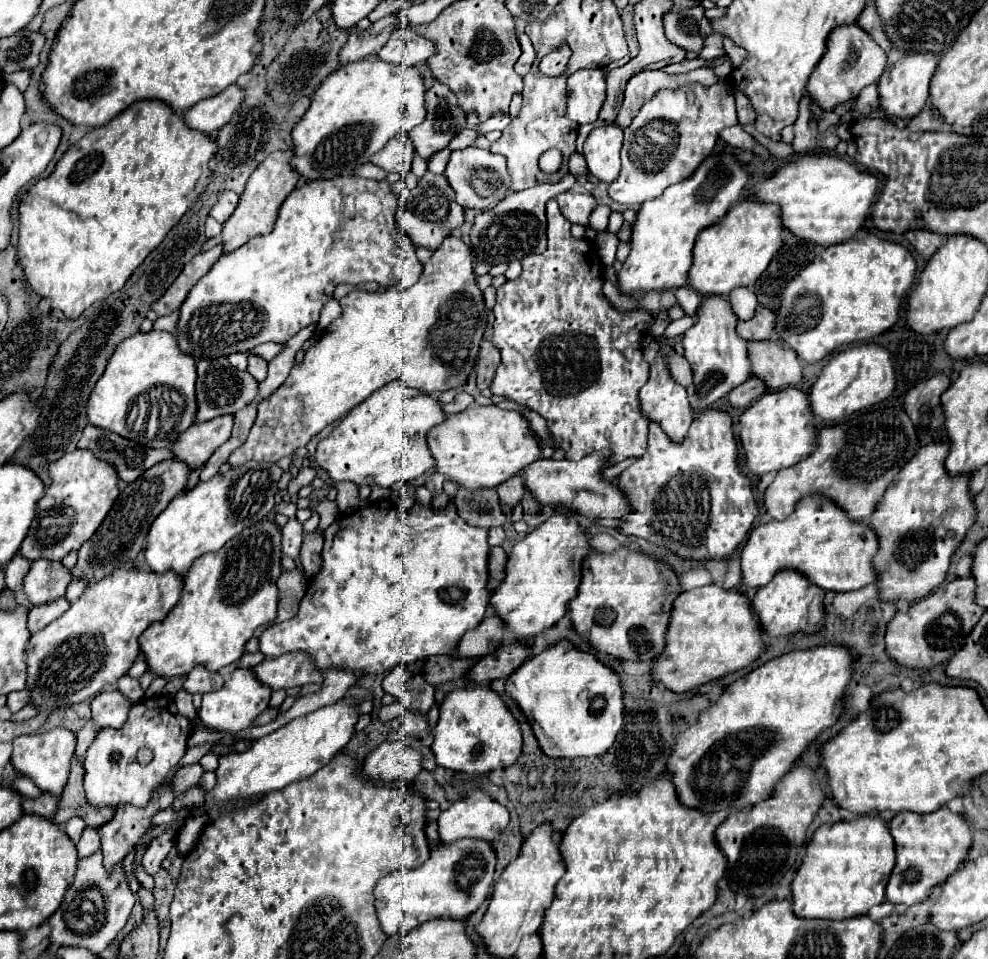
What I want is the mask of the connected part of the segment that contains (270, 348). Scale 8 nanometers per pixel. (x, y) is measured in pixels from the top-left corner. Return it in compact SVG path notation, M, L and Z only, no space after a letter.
M267 342L267 344L259 344L257 348L253 348L253 352L261 358L265 358L267 362L271 362L281 350L285 348L285 344L275 344L275 342Z

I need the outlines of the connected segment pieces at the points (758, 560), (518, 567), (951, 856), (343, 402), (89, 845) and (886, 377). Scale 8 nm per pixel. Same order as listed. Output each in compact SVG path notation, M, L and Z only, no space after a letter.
M815 494L815 496L805 496L803 500L799 500L797 510L791 516L787 516L783 522L771 520L767 524L757 526L751 532L741 552L741 574L743 574L745 586L759 588L759 586L765 586L777 570L791 568L805 574L813 584L817 584L823 590L851 592L851 590L859 590L867 584L877 582L875 564L873 564L875 552L879 552L879 540L875 536L875 530L869 524L849 520L843 508L839 508L839 504L835 504L833 500L825 500L825 496Z
M567 514L551 516L513 546L507 562L507 576L493 592L491 606L503 618L507 628L515 632L517 640L531 640L535 634L557 624L569 610L569 602L577 596L581 564L589 550L589 534L581 530L573 516L567 518Z
M947 806L931 814L899 812L891 822L897 864L887 884L887 902L895 906L913 906L929 896L929 890L947 880L967 858L971 848L971 828L963 814L953 814Z
M449 234L449 236L443 240L443 244L433 252L433 258L425 264L425 272L421 274L421 278L419 278L419 282L417 282L415 286L411 286L411 288L399 288L399 286L397 286L397 288L389 288L389 290L385 290L385 292L355 290L355 292L349 292L345 298L341 298L341 302L339 302L339 304L341 304L341 316L339 316L337 320L333 320L333 322L329 324L329 328L325 330L323 338L321 338L315 346L311 346L311 348L305 352L305 358L303 358L301 366L299 366L299 364L293 366L289 378L287 378L269 398L265 398L265 400L259 402L259 406L257 406L257 420L255 420L255 424L253 424L253 428L251 428L247 440L243 442L243 446L237 448L237 450L229 456L229 464L231 464L231 466L241 466L241 464L251 462L251 460L255 460L255 462L277 462L277 460L281 460L281 458L285 458L285 456L291 456L295 448L305 446L305 444L309 442L309 438L313 438L315 434L319 434L327 424L331 424L331 422L343 418L351 408L355 408L357 404L361 404L365 398L369 398L375 390L383 388L383 386L389 384L391 380L403 380L405 386L419 388L419 390L423 390L425 394L427 394L427 392L429 392L429 394L435 394L435 392L443 392L443 390L449 390L449 388L459 388L459 386L467 380L469 372L471 372L473 366L475 366L477 352L479 352L481 342L483 342L483 334L485 334L485 330L487 330L485 300L483 300L483 292L481 292L479 286L477 286L477 276L475 276L473 266L475 266L475 256L473 256L473 252L471 252L471 246L465 244L461 238Z
M85 826L83 834L81 834L81 840L77 842L77 852L79 852L79 858L85 858L89 856L91 852L99 850L99 834L95 828L91 826Z
M859 344L837 352L821 370L821 376L809 392L811 410L823 420L841 420L861 408L883 402L895 390L897 380L891 354L879 344Z

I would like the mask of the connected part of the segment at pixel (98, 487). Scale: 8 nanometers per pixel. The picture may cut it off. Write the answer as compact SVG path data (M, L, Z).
M75 450L67 452L49 468L51 486L37 502L35 520L21 544L21 554L29 560L63 560L69 550L79 550L99 528L111 504L119 498L119 478L111 464L95 458L93 452Z

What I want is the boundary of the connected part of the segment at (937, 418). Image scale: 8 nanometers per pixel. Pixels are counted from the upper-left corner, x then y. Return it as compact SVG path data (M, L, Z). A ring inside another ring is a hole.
M935 372L929 380L913 386L905 396L905 410L911 416L921 444L933 444L947 438L941 394L951 380L945 372Z

